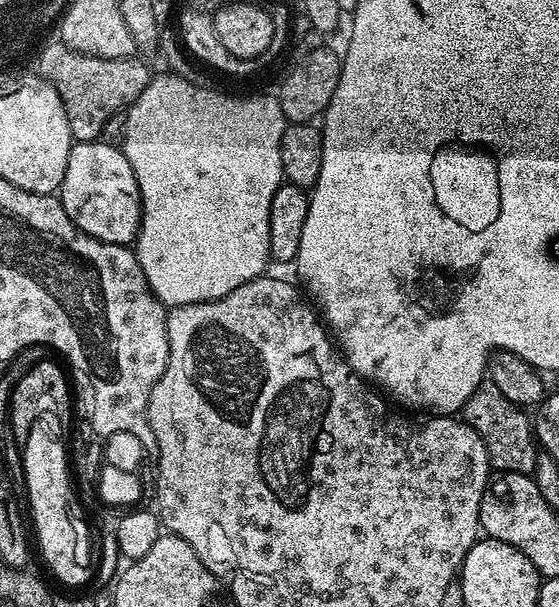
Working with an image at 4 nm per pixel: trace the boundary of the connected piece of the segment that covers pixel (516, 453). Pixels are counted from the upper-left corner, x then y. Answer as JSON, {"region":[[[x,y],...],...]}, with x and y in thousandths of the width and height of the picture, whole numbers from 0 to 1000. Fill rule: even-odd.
{"region":[[[877,624],[866,626],[830,664],[825,675],[826,692],[864,718],[864,727],[871,731],[871,758],[880,774],[945,783],[957,776],[966,741],[961,738],[952,689],[943,689],[936,680],[941,679],[930,669],[911,664],[911,657],[896,651],[896,643]]]}

